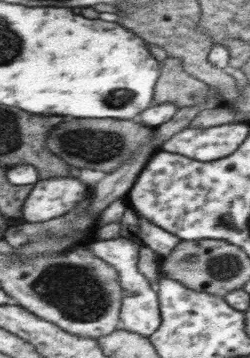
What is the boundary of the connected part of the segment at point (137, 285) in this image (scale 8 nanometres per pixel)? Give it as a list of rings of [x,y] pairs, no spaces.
[[[125,237],[119,239],[109,239],[109,241],[91,241],[86,243],[87,247],[91,249],[105,263],[113,265],[113,268],[119,272],[119,283],[123,285],[123,309],[122,321],[120,327],[149,337],[158,329],[159,325],[159,311],[157,311],[157,296],[155,291],[151,291],[147,279],[139,273],[139,243],[133,243]]]

